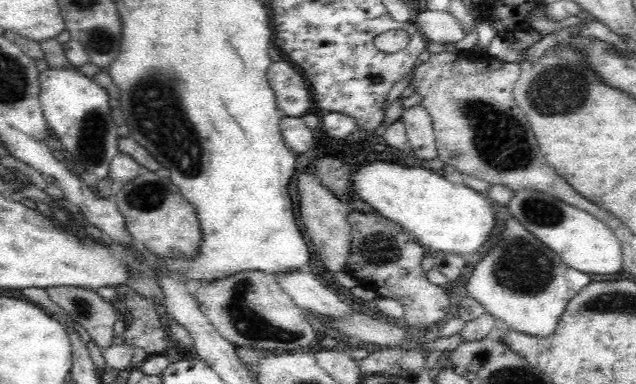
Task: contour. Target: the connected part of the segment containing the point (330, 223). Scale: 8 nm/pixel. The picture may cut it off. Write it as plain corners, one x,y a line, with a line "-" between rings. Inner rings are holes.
311,170
300,173
297,179
301,220
308,230
312,244
316,246
316,252
320,252
320,258
330,272
346,272
346,262
348,262
351,246
351,226
347,217
352,210
366,213
374,210
362,201
342,201
333,191
322,186

